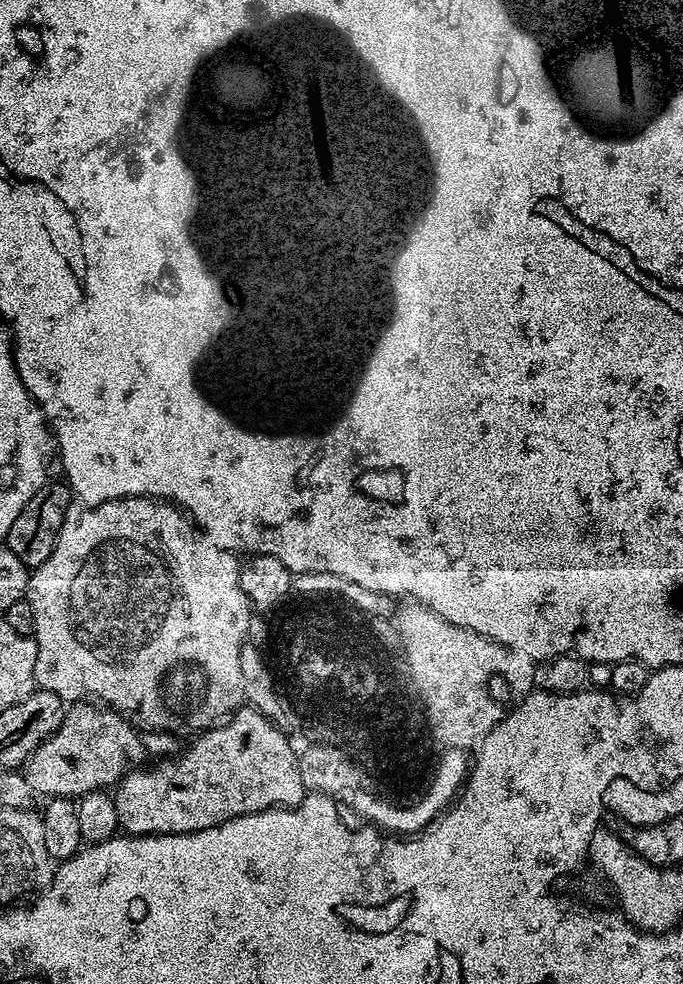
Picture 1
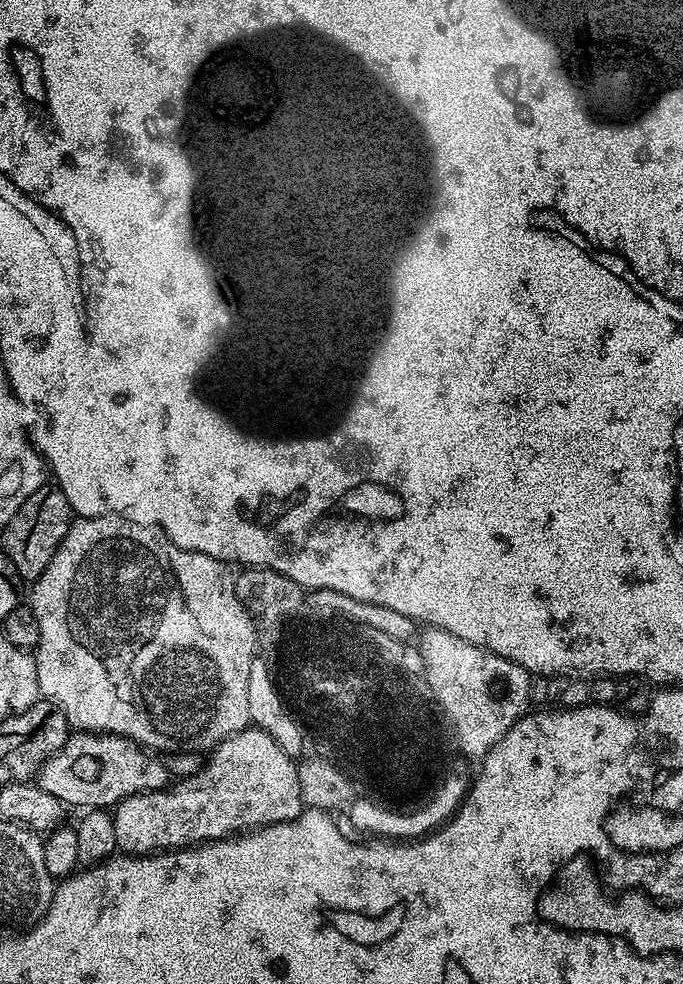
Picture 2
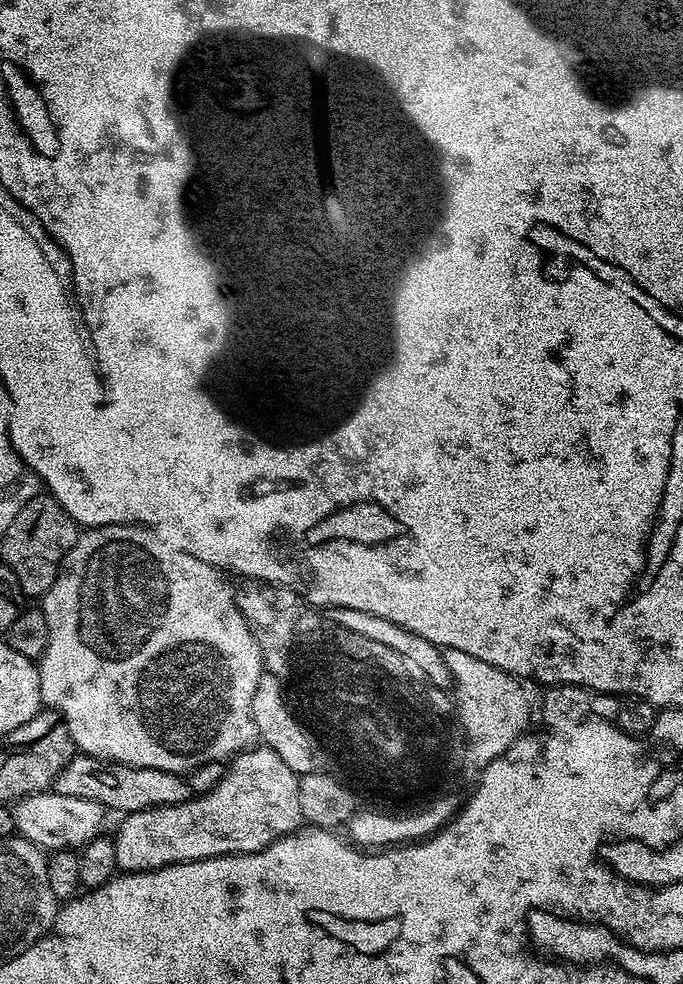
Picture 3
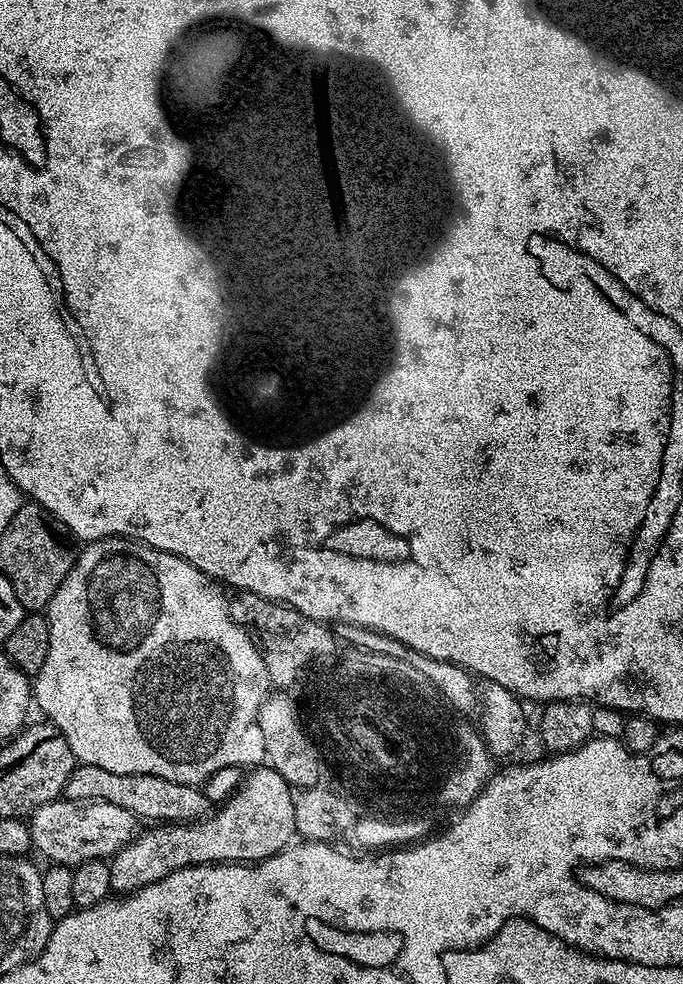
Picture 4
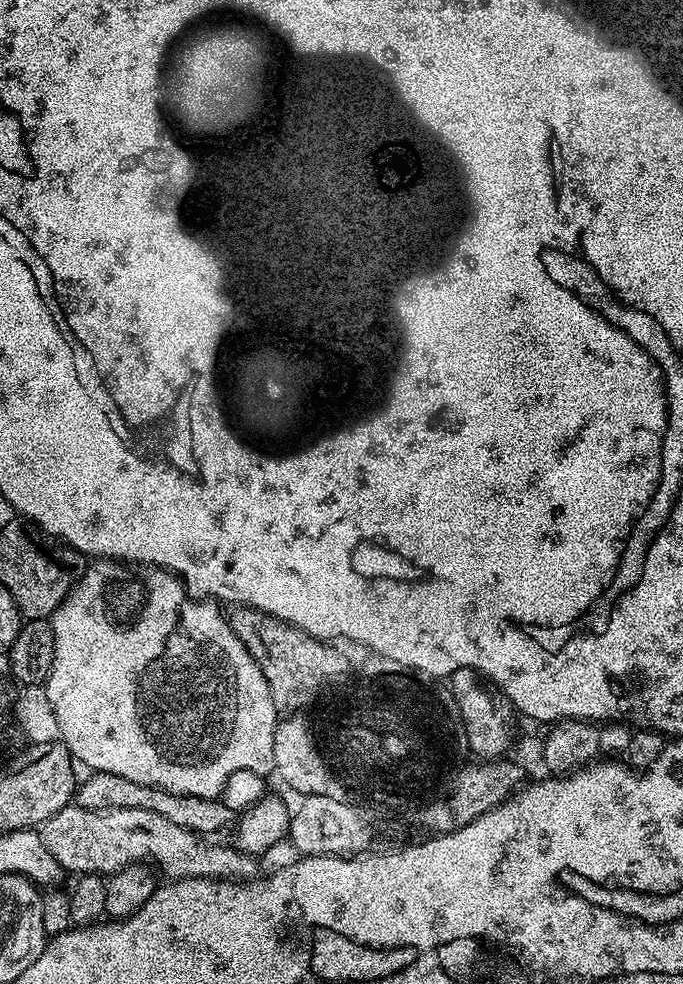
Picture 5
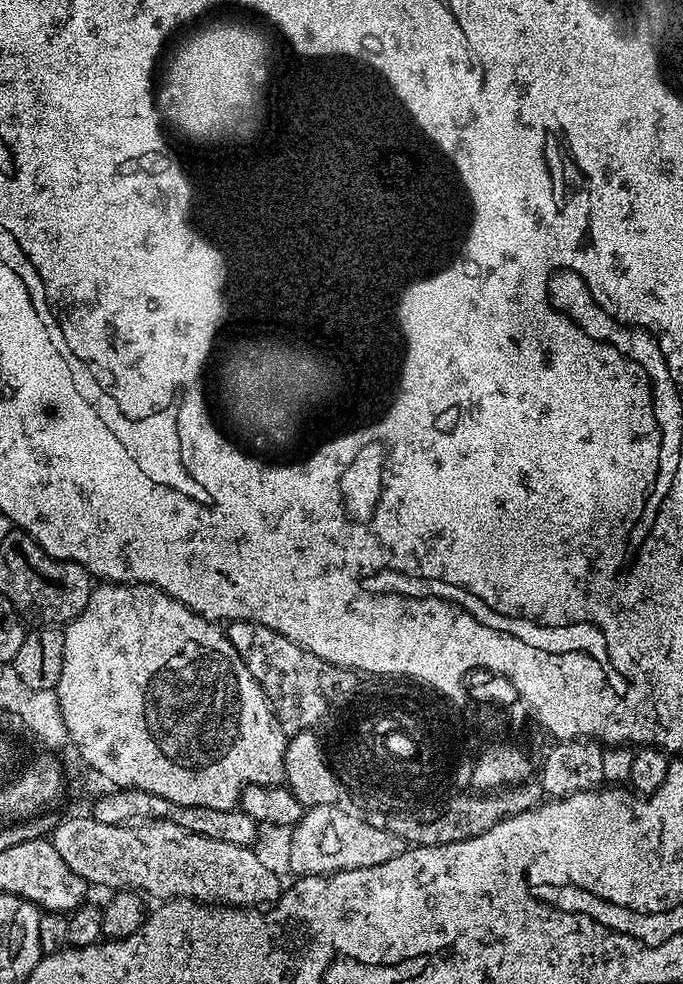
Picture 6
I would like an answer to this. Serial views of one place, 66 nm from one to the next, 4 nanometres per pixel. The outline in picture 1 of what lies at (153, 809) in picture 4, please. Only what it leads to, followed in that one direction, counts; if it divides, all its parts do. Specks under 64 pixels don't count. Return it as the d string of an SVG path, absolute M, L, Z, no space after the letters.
M76 702L71 705L64 713L64 721L58 726L55 733L52 736L46 738L32 754L30 754L28 760L22 765L22 771L26 782L30 786L30 790L37 797L44 796L43 798L79 798L85 796L87 792L99 792L101 790L111 789L113 786L120 783L125 776L128 775L130 769L133 766L140 766L144 760L144 744L140 741L141 733L134 727L131 719L125 718L123 715L112 711L107 706L97 706L92 702Z

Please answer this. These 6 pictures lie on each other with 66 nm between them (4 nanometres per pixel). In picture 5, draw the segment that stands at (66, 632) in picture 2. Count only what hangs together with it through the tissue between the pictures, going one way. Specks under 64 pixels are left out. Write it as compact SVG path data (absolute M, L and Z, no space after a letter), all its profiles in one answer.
M100 558L95 562L89 563L87 567L85 567L84 572L80 575L79 580L76 581L76 587L72 589L70 595L62 602L62 606L58 606L58 610L50 618L54 634L54 658L53 665L50 666L49 676L43 683L43 687L47 698L49 698L50 709L54 710L54 716L58 722L58 730L60 731L59 739L63 741L65 747L69 749L73 760L80 764L81 762L84 763L85 766L88 767L88 770L92 772L118 774L118 778L126 778L130 782L138 782L142 786L161 788L163 792L169 792L175 796L193 796L194 798L206 798L207 800L217 799L217 797L223 793L226 782L230 778L230 774L235 774L238 770L254 770L259 776L267 777L275 766L274 734L278 723L278 709L274 702L274 698L270 694L270 686L266 682L266 678L262 674L258 662L254 662L254 658L246 650L246 646L242 646L238 634L234 634L234 630L228 625L227 615L221 612L220 616L221 605L208 598L193 598L189 596L187 588L184 587L183 580L181 580L179 576L175 576L173 572L160 570L152 574L156 576L131 576L124 568L127 567L125 567L121 561L111 558Z

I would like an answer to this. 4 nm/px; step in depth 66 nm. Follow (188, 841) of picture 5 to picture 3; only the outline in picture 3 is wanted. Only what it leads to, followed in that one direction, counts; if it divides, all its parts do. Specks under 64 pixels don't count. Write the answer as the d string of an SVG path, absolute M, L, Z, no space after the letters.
M54 790L30 793L11 805L12 827L41 850L79 850L105 831L104 805L86 798L70 798Z

